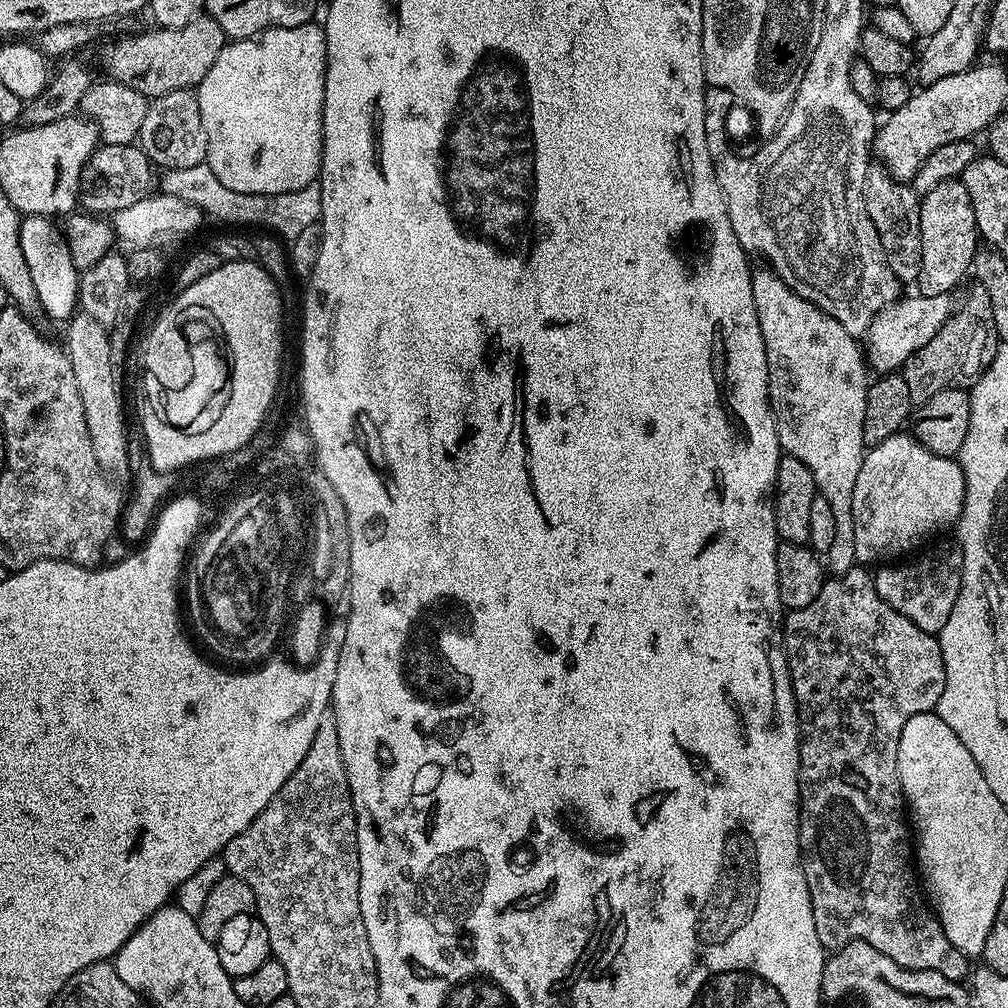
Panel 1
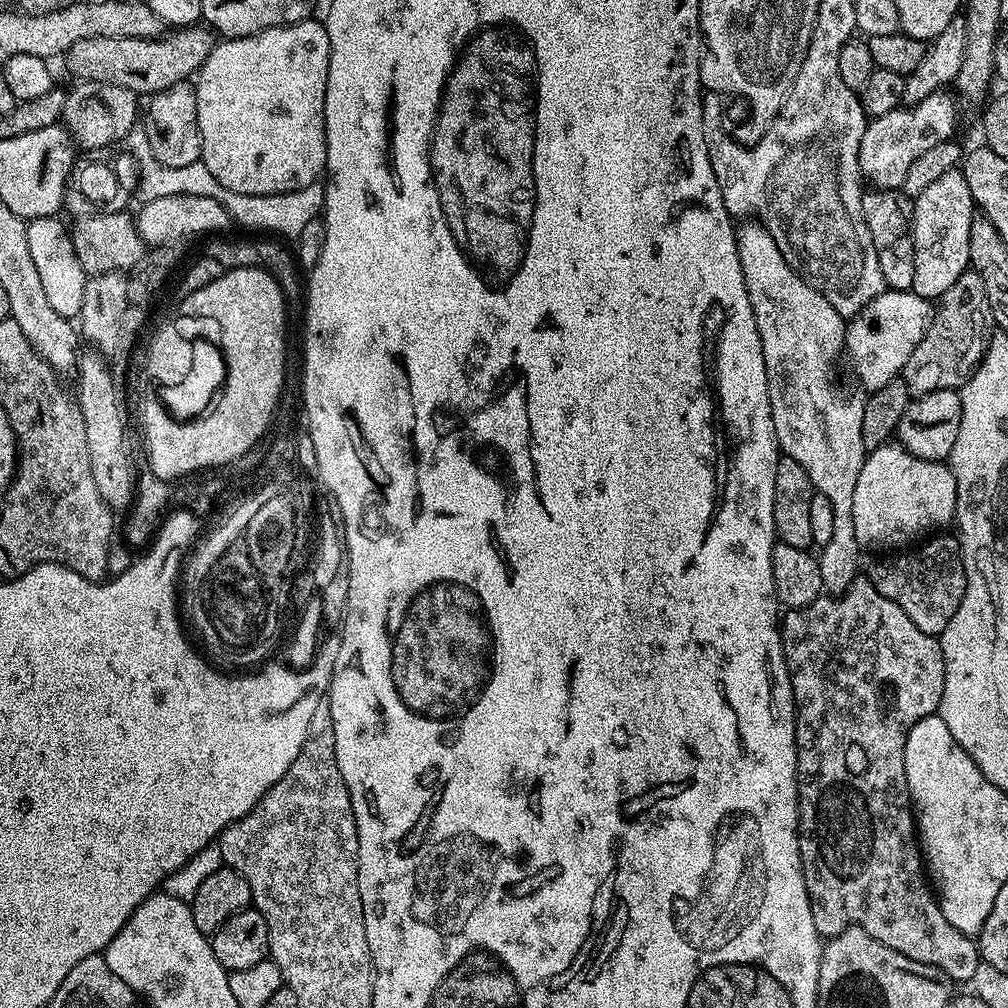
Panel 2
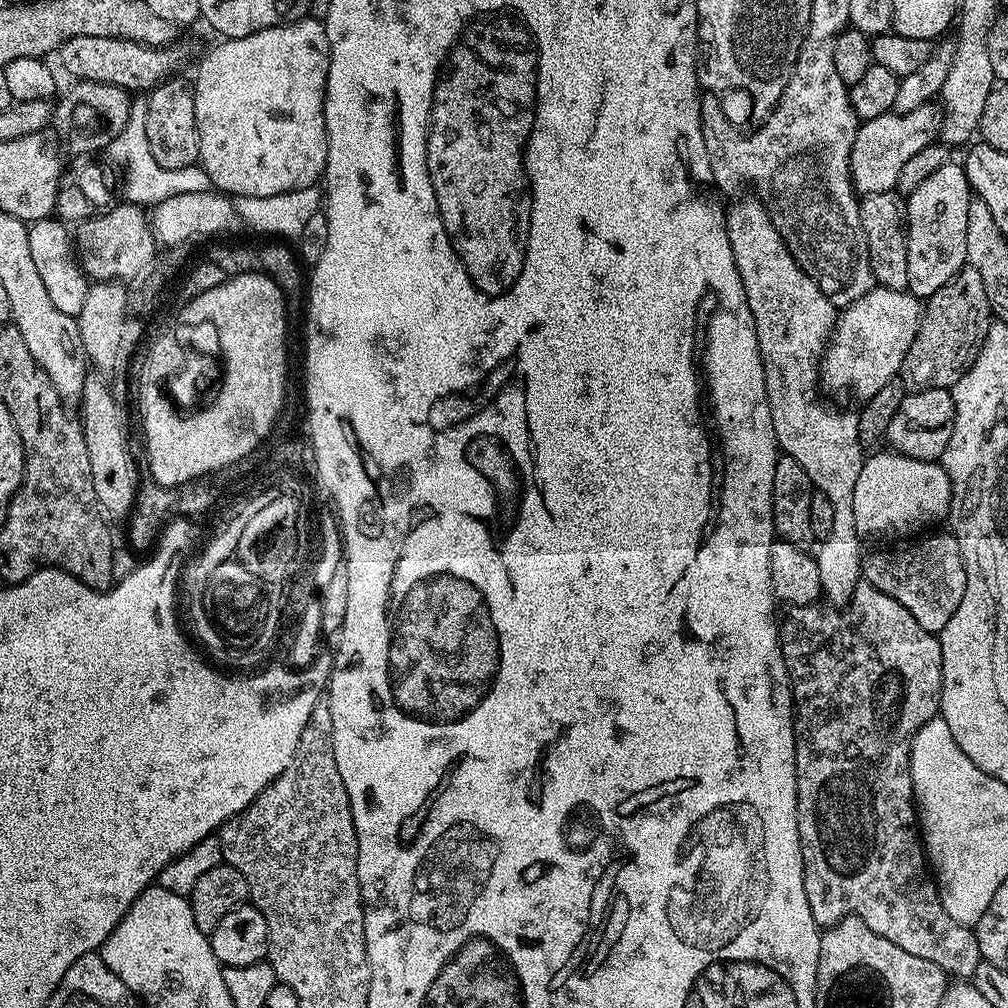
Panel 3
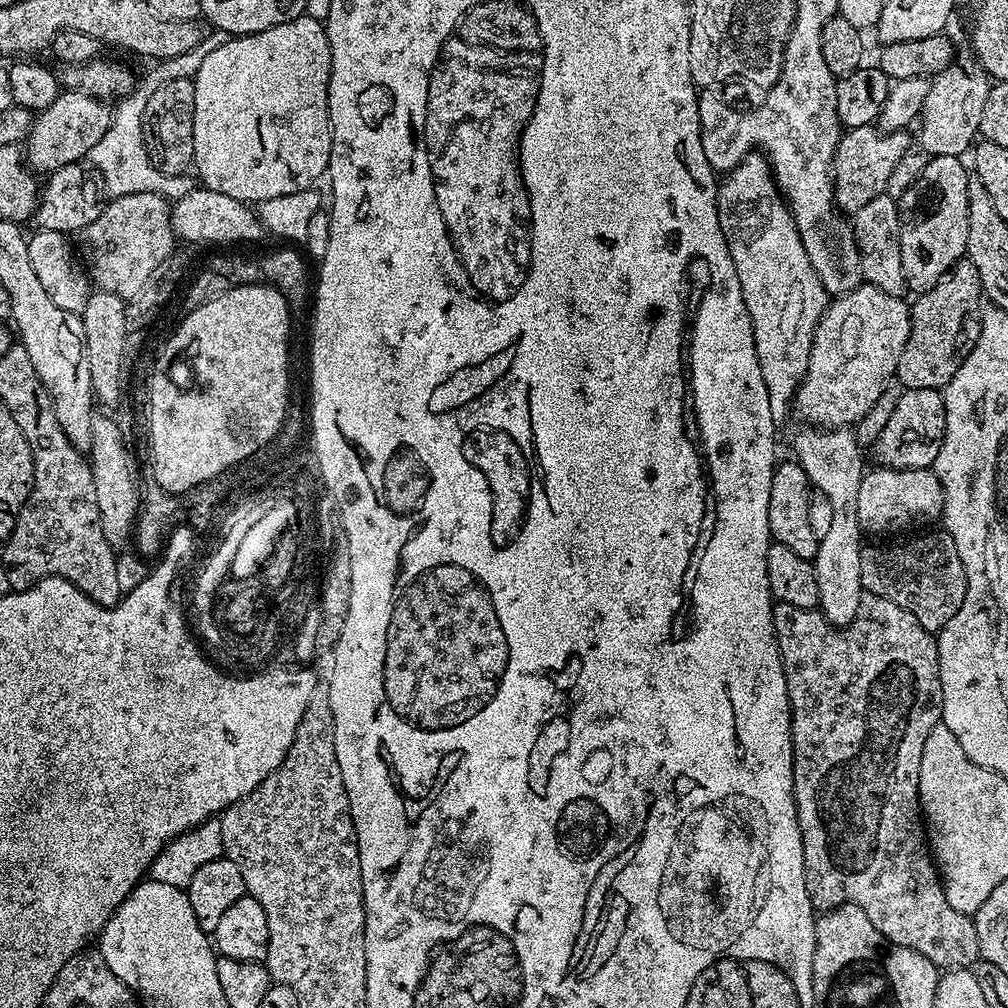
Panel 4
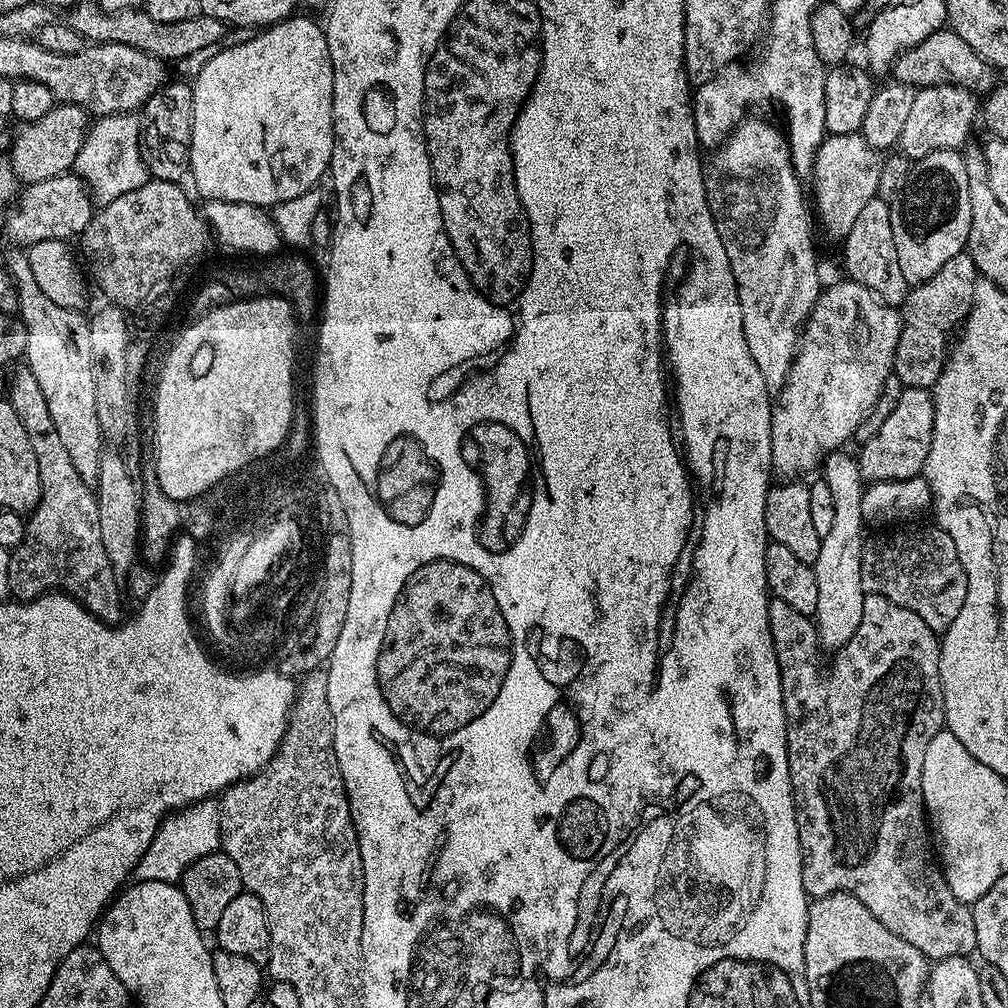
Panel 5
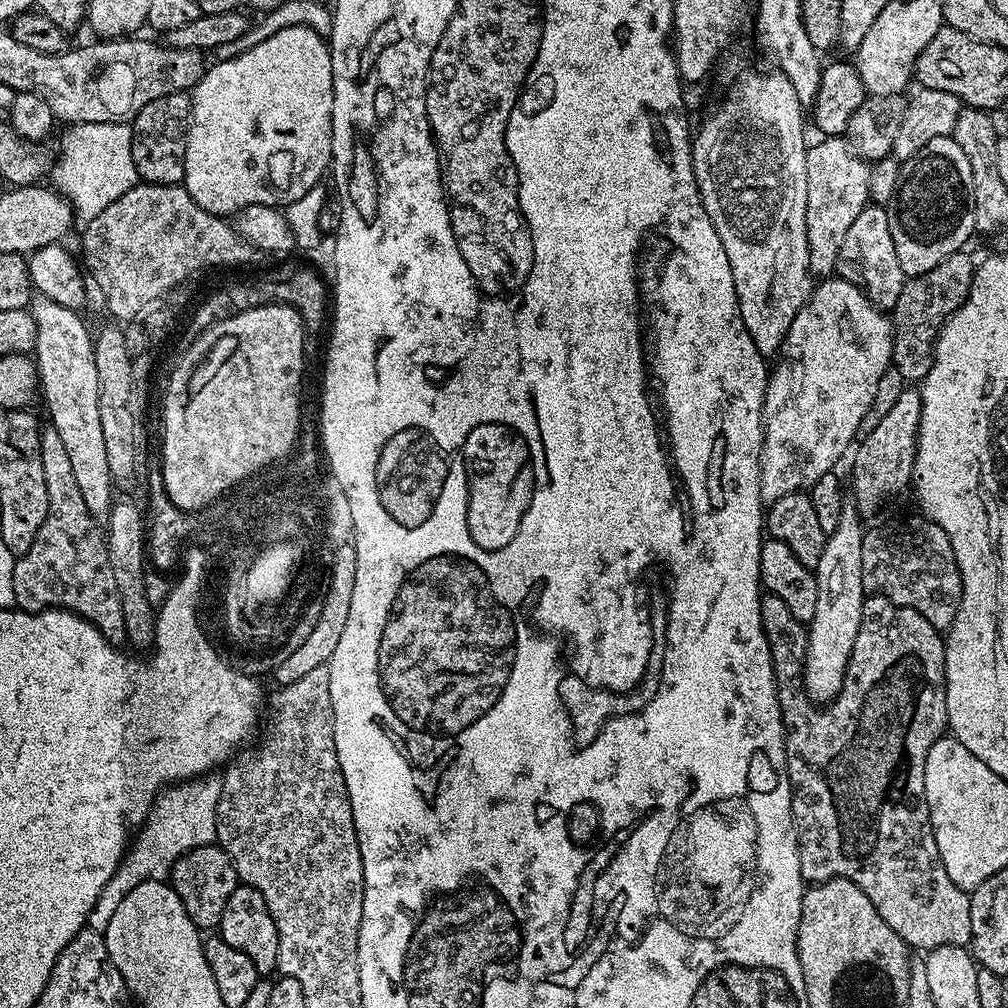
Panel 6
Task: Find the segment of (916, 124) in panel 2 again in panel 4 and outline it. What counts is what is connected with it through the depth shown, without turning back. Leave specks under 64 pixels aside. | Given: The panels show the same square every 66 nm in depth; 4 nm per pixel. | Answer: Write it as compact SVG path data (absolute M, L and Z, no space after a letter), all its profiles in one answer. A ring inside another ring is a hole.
M872 126L847 129L836 143L830 165L830 188L834 193L835 207L841 213L854 214L862 206L866 206L870 198L885 195L895 163L908 151L910 151L910 136L907 131L881 134Z

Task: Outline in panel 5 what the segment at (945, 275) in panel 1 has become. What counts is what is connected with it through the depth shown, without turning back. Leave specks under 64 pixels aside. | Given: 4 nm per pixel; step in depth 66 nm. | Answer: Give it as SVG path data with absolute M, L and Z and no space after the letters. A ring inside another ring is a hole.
M938 148L926 154L911 165L908 182L898 197L900 212L890 214L890 226L894 230L894 250L898 250L898 267L902 269L902 278L910 286L920 284L926 278L934 278L954 254L968 248L968 235L972 229L972 182L968 176L968 164L960 157L955 148Z

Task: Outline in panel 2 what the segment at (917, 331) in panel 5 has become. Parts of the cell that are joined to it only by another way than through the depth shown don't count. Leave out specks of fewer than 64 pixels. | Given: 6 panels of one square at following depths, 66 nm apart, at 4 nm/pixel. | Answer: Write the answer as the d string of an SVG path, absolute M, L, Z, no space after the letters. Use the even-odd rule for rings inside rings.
M964 272L946 294L938 297L926 334L906 362L902 378L909 393L925 396L934 390L963 388L984 356L990 339L988 327L991 329L993 324L994 309L986 294L986 285L976 272Z

